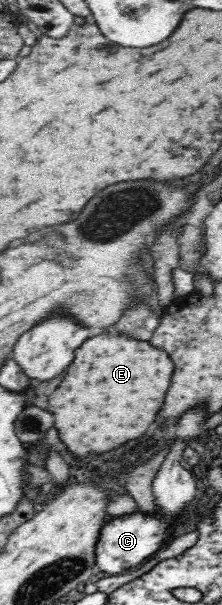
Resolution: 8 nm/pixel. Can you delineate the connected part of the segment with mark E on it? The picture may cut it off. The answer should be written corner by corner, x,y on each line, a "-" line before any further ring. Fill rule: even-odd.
102,333
88,339
76,351
74,363
48,401
50,411
56,415
60,439
76,455
110,451
130,439
138,439
140,435
136,433
146,433
156,421
172,373
174,365
168,353
152,343
124,333

